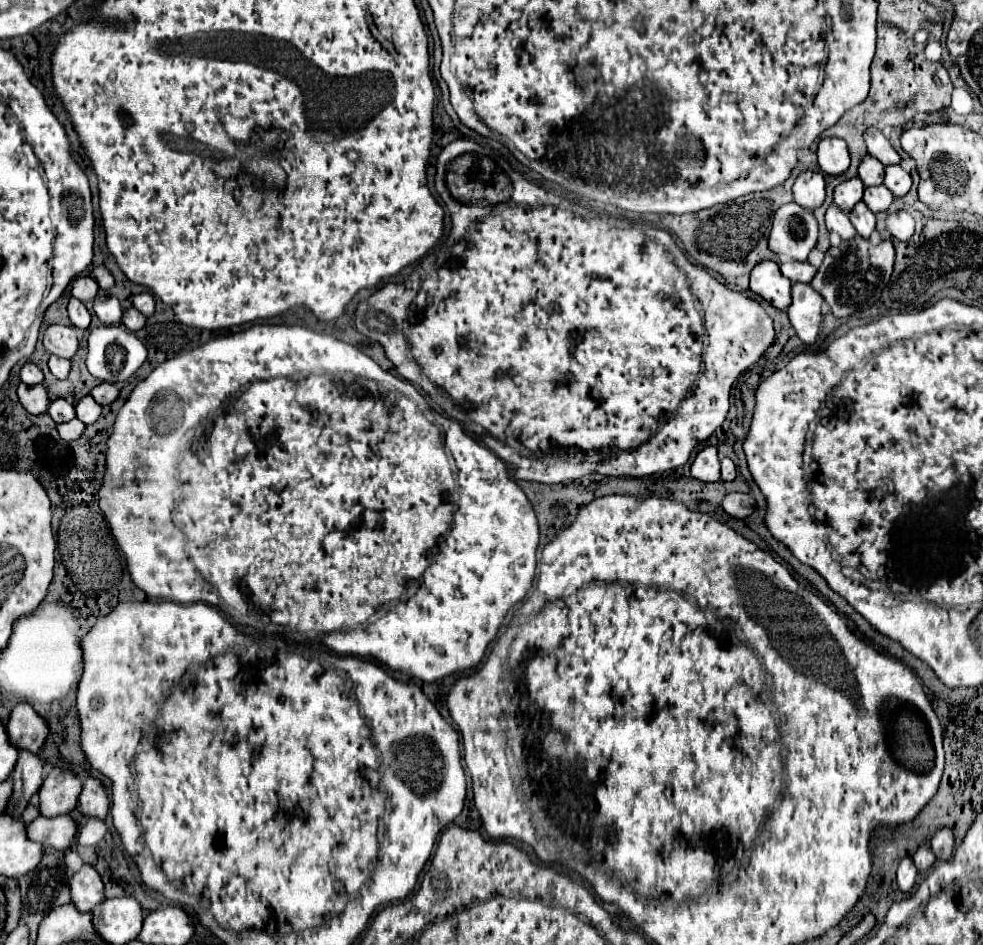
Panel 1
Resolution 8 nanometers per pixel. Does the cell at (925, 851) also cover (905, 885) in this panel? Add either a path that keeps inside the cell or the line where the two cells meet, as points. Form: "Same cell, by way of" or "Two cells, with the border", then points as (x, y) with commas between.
Two cells, with the border (911, 857), (913, 859), (914, 865), (916, 866), (916, 869), (919, 871), (920, 876)

